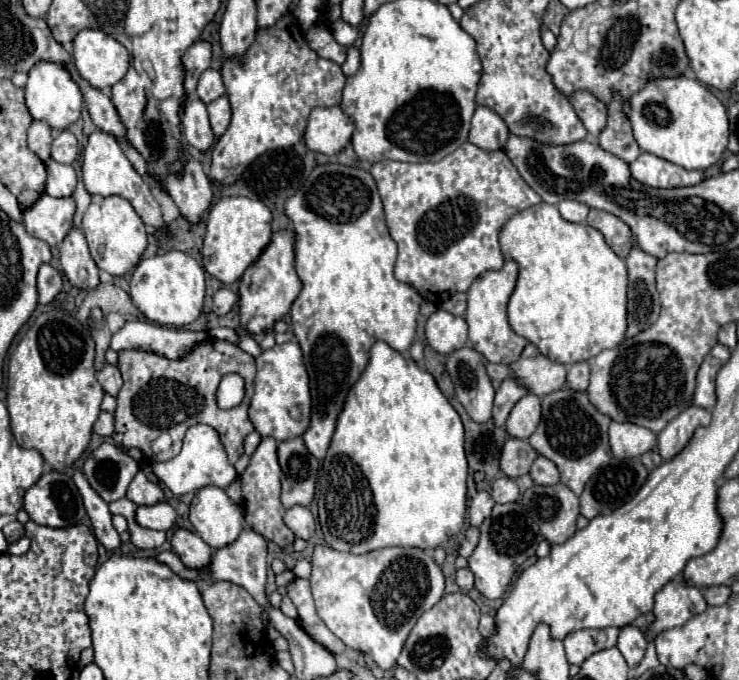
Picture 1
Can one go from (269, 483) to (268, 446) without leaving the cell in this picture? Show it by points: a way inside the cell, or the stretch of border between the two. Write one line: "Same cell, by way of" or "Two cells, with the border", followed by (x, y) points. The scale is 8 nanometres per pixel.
Same cell, by way of (274, 476)

